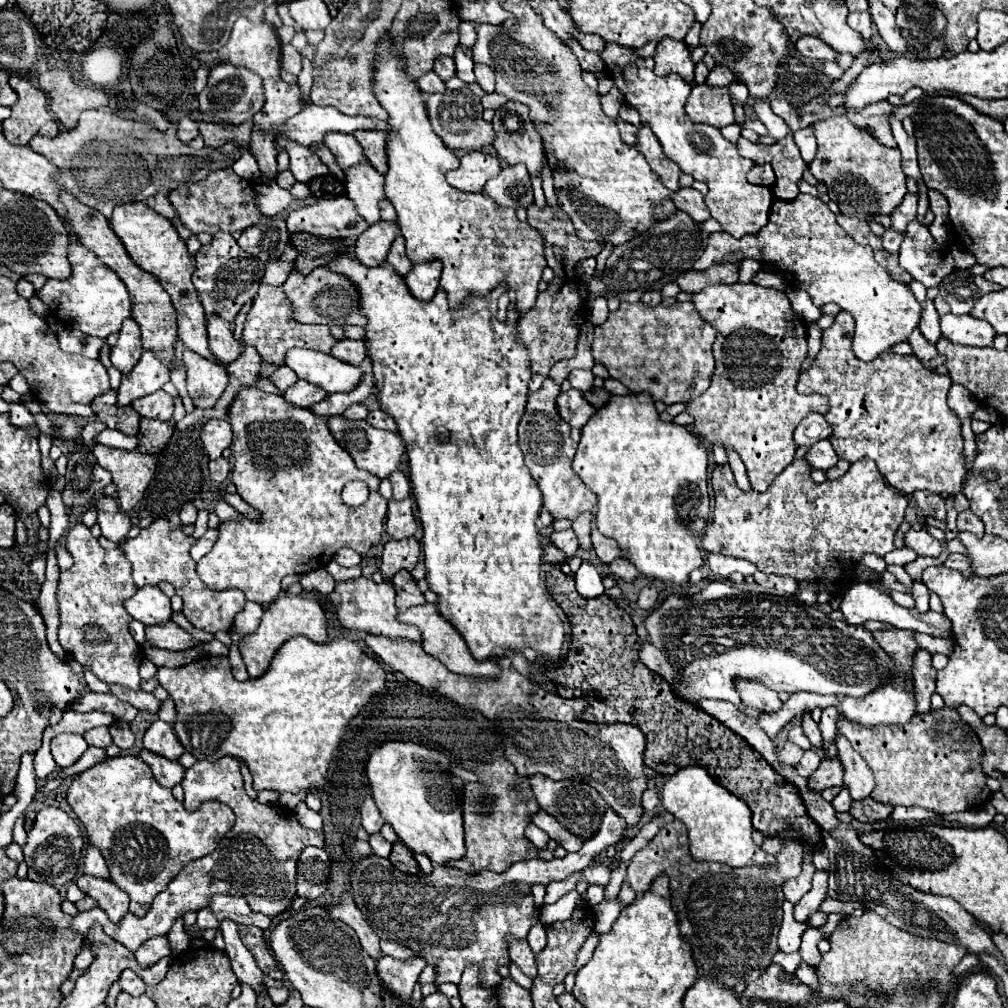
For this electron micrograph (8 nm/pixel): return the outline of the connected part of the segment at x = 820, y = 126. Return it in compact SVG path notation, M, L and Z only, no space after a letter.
M844 115L814 123L818 153L808 165L810 173L828 187L842 215L870 221L870 215L890 215L906 195L906 175L900 167L900 149L880 145L866 129L858 129Z

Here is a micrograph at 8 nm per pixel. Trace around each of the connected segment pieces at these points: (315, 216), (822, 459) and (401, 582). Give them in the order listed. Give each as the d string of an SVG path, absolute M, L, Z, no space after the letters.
M346 195L320 199L314 205L292 211L286 219L290 233L310 233L320 239L346 239L348 245L370 225L358 215Z
M824 439L824 441L818 441L816 445L810 447L808 455L806 455L806 461L814 467L814 469L830 469L836 465L838 461L838 455L830 443L830 439Z
M400 571L394 575L392 579L394 587L396 587L396 605L400 607L400 611L404 609L410 609L414 605L424 605L426 599L424 599L424 593L418 589L418 585L414 583L414 579L410 577L408 571Z

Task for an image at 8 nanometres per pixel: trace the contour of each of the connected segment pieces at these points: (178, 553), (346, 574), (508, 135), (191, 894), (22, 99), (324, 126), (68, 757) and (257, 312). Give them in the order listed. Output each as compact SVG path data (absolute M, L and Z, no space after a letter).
M156 519L148 529L144 529L136 539L130 539L122 545L126 557L132 563L132 577L138 587L146 585L158 585L160 581L168 581L174 585L176 595L182 597L184 607L182 613L186 619L204 631L218 633L218 631L228 631L236 613L244 607L246 597L238 589L228 589L228 591L212 591L208 589L198 573L196 573L196 561L190 557L190 547L196 543L194 537L188 537L182 533L182 529L174 529L168 519Z
M330 561L326 569L334 577L334 581L346 581L346 579L360 577L360 567L340 567L336 561Z
M508 101L496 109L494 115L496 141L494 149L508 165L524 163L530 175L540 173L542 167L542 139L528 115L528 107L520 101Z
M226 755L216 763L208 761L196 761L184 775L182 783L184 787L184 807L190 811L198 809L202 801L220 801L226 803L234 815L236 825L230 829L220 845L206 857L200 857L196 861L190 861L178 877L162 891L156 901L152 903L146 917L138 919L132 913L120 921L120 925L114 925L106 913L96 907L86 913L78 913L72 923L72 931L80 933L82 937L88 935L92 923L100 923L104 927L104 933L112 937L114 941L122 943L124 947L136 951L146 939L156 935L166 935L170 927L174 925L178 915L184 915L186 911L200 911L202 907L212 901L216 895L238 895L244 897L250 905L250 909L276 917L284 911L290 911L294 899L296 899L296 863L300 853L306 847L324 847L324 833L306 829L298 823L292 809L282 805L262 805L258 801L252 801L244 791L244 781L240 773L240 763L236 757Z
M18 75L10 77L10 85L18 93L18 101L12 105L12 115L2 123L6 139L14 145L28 145L34 135L54 137L58 123L48 111L44 91Z
M304 105L304 109L286 121L284 135L304 147L314 143L322 143L324 133L340 131L340 133L354 133L356 129L382 129L388 131L386 121L370 119L370 117L348 117L332 107L318 107L318 105Z
M62 733L62 735L56 735L52 739L50 747L52 747L52 757L54 757L56 765L66 769L66 767L74 765L82 757L82 753L88 749L88 743L84 741L82 735Z
M260 285L258 295L254 299L254 305L252 305L250 313L246 315L242 341L244 341L244 345L256 347L262 361L272 363L276 367L284 365L284 357L286 357L288 349L306 347L306 349L330 353L332 345L336 343L336 339L330 335L328 327L324 327L324 325L302 325L302 323L296 323L294 319L290 319L290 301L288 301L284 289L272 287L272 285Z

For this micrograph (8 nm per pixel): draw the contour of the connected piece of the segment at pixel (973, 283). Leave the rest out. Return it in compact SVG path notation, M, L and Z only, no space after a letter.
M956 269L938 285L940 295L948 301L954 315L968 315L974 301L990 291L1002 289L994 281L984 279L984 275L974 275L970 271Z

